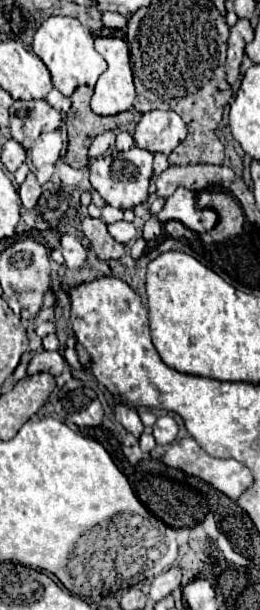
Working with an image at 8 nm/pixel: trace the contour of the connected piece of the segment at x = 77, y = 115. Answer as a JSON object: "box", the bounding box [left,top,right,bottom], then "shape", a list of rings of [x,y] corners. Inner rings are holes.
{"box":[63,86,133,168],"shape":[[[79,86],[75,94],[71,96],[71,112],[67,118],[67,134],[69,134],[69,146],[67,154],[63,156],[63,162],[71,168],[83,168],[87,166],[87,150],[95,136],[115,130],[129,122],[129,116],[133,112],[115,114],[115,116],[97,116],[89,108],[89,88]]]}

